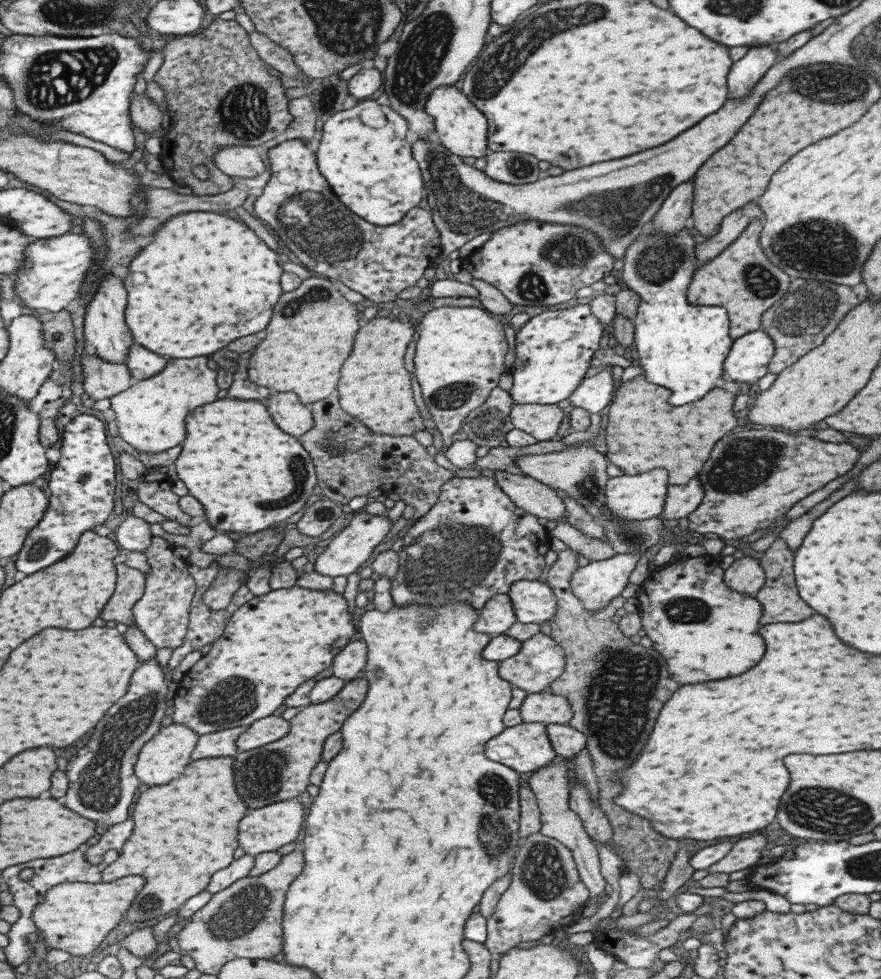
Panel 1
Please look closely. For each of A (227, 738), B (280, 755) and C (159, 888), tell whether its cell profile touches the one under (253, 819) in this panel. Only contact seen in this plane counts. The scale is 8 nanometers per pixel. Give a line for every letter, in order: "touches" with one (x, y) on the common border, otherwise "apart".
A: apart
B: touches (272, 803)
C: touches (239, 827)

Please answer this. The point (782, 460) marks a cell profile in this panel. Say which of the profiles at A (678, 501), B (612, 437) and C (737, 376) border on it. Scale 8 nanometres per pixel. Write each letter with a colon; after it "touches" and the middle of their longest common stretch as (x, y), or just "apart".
A: touches (701, 496)
B: touches (710, 451)
C: apart

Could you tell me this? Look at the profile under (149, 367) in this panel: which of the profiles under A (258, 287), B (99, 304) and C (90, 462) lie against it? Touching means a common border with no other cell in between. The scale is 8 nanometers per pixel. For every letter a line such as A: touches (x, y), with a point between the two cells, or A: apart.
A: touches (149, 349)
B: touches (128, 352)
C: apart

